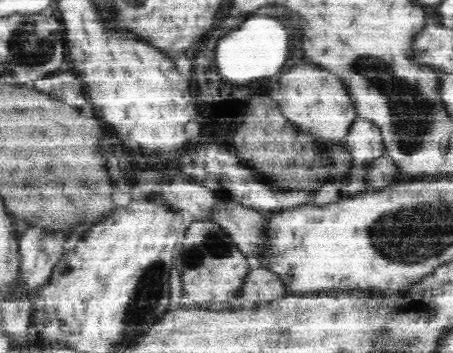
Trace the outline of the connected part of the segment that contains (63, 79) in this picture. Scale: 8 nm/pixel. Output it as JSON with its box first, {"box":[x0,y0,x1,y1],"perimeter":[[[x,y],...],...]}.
{"box":[36,73,86,107],"perimeter":[[[54,73],[36,83],[38,91],[48,93],[50,97],[62,99],[74,107],[84,107],[86,95],[80,79],[74,73]]]}

